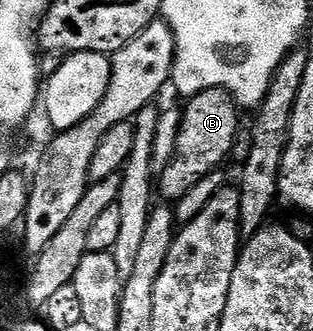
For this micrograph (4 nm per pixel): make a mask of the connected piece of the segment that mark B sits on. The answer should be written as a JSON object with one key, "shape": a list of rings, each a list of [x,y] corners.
{"shape":[[[208,88],[198,92],[196,96],[188,97],[186,107],[181,113],[181,129],[178,132],[178,142],[174,156],[165,168],[159,172],[159,196],[165,202],[176,202],[195,186],[207,174],[218,171],[221,163],[230,159],[232,142],[239,119],[239,109],[232,94],[222,88]]]}

